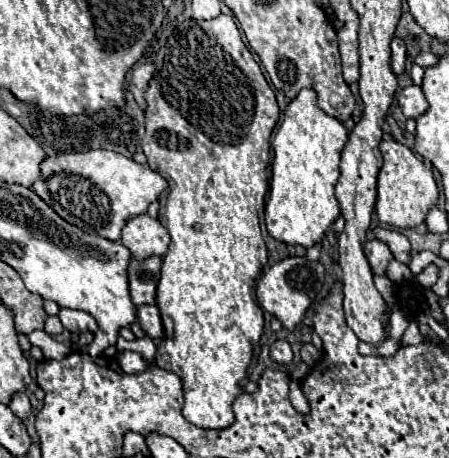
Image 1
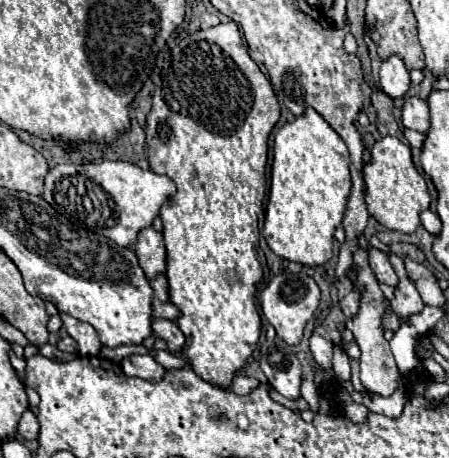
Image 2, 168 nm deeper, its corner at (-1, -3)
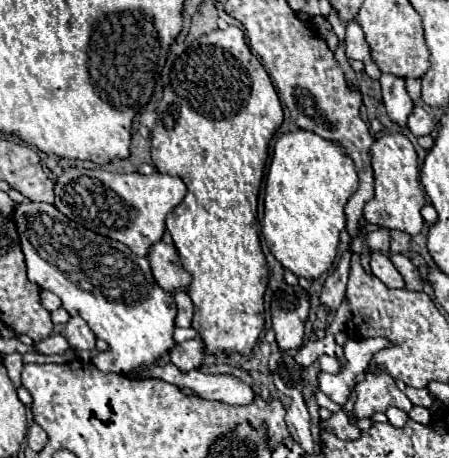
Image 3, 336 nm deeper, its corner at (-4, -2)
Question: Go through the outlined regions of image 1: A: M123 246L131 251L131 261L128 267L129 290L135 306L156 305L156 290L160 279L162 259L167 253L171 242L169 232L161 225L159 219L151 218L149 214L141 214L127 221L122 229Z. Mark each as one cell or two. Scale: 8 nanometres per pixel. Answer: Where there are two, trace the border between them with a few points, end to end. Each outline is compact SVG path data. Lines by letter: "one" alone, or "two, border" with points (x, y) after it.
A: two, border (132, 257), (142, 260), (151, 255), (157, 255), (161, 259)

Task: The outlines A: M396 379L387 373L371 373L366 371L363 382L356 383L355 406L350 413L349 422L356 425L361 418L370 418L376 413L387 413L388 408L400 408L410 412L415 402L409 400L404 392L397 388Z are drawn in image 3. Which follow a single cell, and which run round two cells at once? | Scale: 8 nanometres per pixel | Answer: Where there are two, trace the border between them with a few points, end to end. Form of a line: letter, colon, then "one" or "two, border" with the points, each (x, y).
A: one

